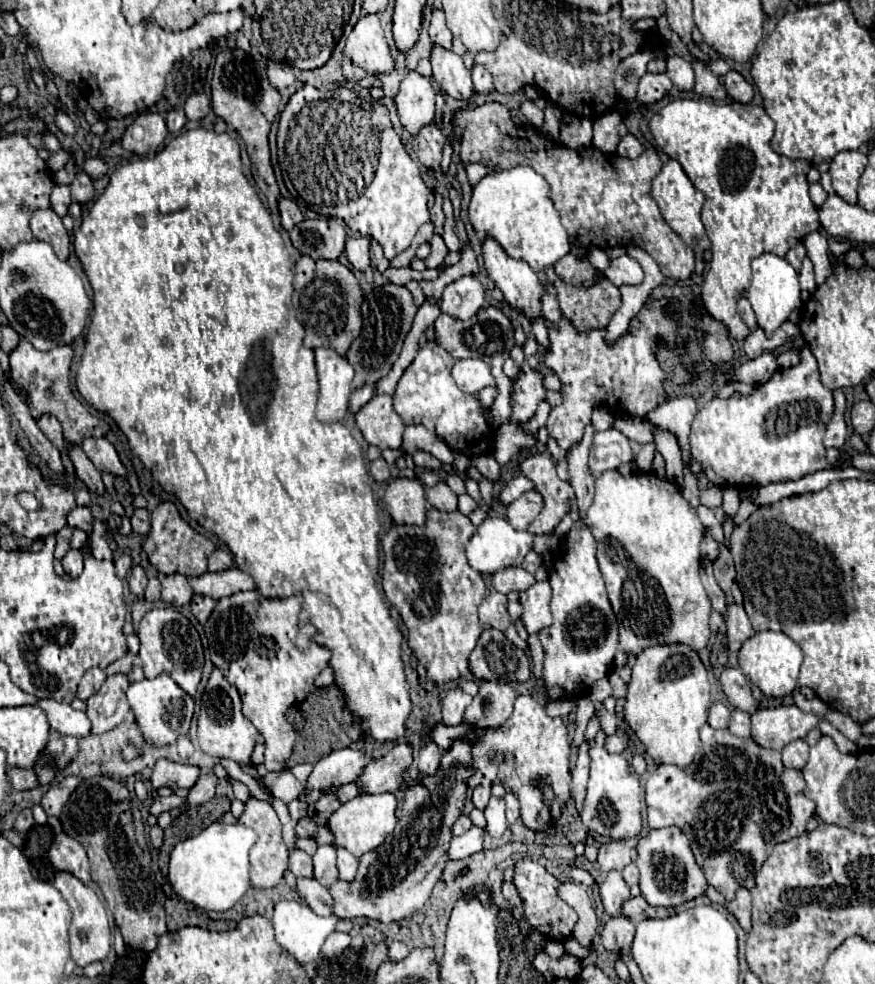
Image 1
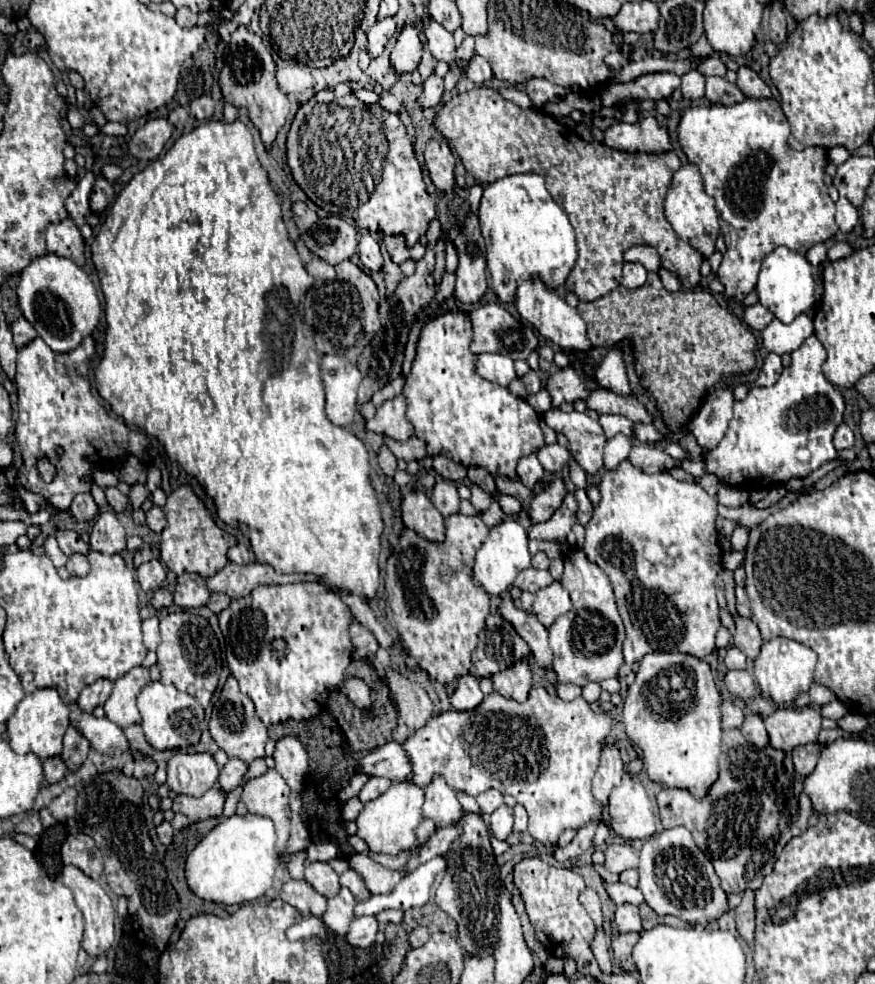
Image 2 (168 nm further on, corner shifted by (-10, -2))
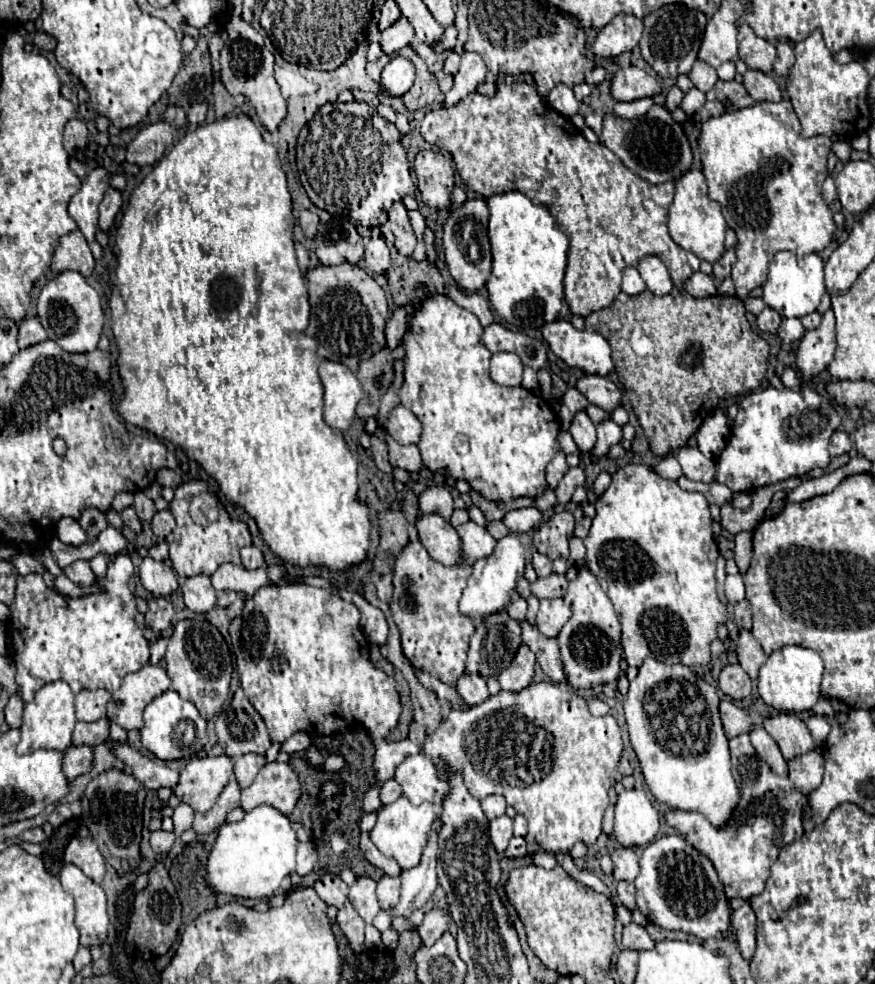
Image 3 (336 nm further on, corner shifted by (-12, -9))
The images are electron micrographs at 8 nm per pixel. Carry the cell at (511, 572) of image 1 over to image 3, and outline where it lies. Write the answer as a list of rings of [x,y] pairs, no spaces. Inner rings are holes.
[[[550,574],[546,578],[538,578],[532,586],[532,594],[536,598],[562,598],[568,590],[568,580],[566,576],[560,574]]]

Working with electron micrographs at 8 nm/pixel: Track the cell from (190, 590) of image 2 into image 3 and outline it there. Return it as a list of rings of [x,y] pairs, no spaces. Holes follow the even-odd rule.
[[[198,574],[186,580],[184,588],[184,604],[192,612],[210,612],[216,606],[216,590],[210,584],[210,576]]]

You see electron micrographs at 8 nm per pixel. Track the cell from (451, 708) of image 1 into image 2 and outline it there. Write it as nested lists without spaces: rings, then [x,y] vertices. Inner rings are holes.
[[[466,675],[460,679],[458,689],[452,695],[452,709],[454,711],[472,711],[476,709],[484,699],[484,693],[478,687],[478,679],[472,675]]]

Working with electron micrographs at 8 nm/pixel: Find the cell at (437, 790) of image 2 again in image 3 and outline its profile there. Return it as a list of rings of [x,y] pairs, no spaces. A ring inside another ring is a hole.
[[[440,820],[434,822],[432,826],[432,836],[428,836],[428,848],[422,854],[422,860],[416,868],[402,870],[400,874],[400,904],[392,908],[392,912],[380,910],[378,916],[374,918],[374,926],[384,932],[394,916],[410,916],[414,910],[424,908],[428,898],[434,894],[438,886],[438,876],[436,876],[436,858],[438,858],[438,830],[440,830]]]

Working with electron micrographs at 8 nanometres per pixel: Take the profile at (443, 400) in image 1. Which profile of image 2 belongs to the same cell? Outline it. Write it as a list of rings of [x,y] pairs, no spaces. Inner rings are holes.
[[[448,311],[448,313],[444,313],[444,315],[436,317],[436,319],[432,319],[428,325],[424,325],[422,335],[420,335],[420,341],[418,341],[418,347],[416,347],[416,359],[414,359],[414,363],[412,363],[412,371],[410,371],[410,375],[408,375],[408,379],[406,379],[406,385],[404,385],[404,391],[402,391],[402,395],[406,397],[406,403],[408,403],[406,417],[408,417],[408,421],[414,425],[416,437],[426,441],[428,455],[432,455],[432,457],[434,457],[434,455],[444,455],[444,457],[448,457],[448,459],[454,459],[454,461],[462,463],[464,467],[484,467],[484,469],[488,469],[492,475],[506,475],[506,477],[510,477],[510,479],[516,479],[516,477],[518,477],[518,475],[516,475],[516,463],[518,463],[518,459],[524,457],[524,455],[530,455],[530,453],[534,453],[534,451],[538,451],[538,449],[544,445],[544,433],[542,433],[542,429],[534,423],[536,411],[534,411],[524,399],[514,397],[506,387],[494,385],[494,383],[490,383],[490,381],[486,381],[486,379],[480,379],[480,377],[476,375],[476,371],[474,371],[476,355],[470,353],[470,349],[468,349],[470,337],[472,337],[472,329],[470,329],[470,321],[468,321],[466,313],[450,313],[450,311]]]

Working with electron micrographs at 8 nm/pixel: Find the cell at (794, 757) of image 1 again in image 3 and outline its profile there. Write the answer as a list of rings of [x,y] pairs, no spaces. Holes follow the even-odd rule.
[[[820,750],[806,752],[802,756],[796,756],[788,762],[790,766],[790,780],[792,784],[804,794],[812,794],[820,784],[824,776],[824,756]]]

